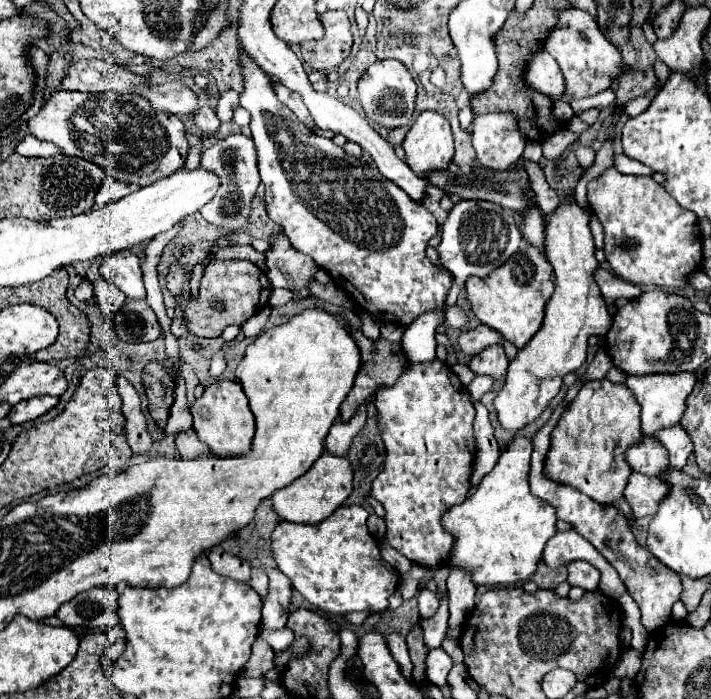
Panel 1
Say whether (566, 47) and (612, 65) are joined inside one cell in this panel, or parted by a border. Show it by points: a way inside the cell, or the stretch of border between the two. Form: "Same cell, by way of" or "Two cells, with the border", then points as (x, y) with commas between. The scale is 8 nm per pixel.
Same cell, by way of (579, 50)

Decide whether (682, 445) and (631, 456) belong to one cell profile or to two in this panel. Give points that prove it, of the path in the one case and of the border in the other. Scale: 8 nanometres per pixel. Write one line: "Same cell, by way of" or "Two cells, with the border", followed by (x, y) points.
Two cells, with the border (653, 435), (658, 440), (660, 440), (660, 442), (664, 444), (664, 446), (666, 447), (666, 450), (669, 454), (669, 465)

